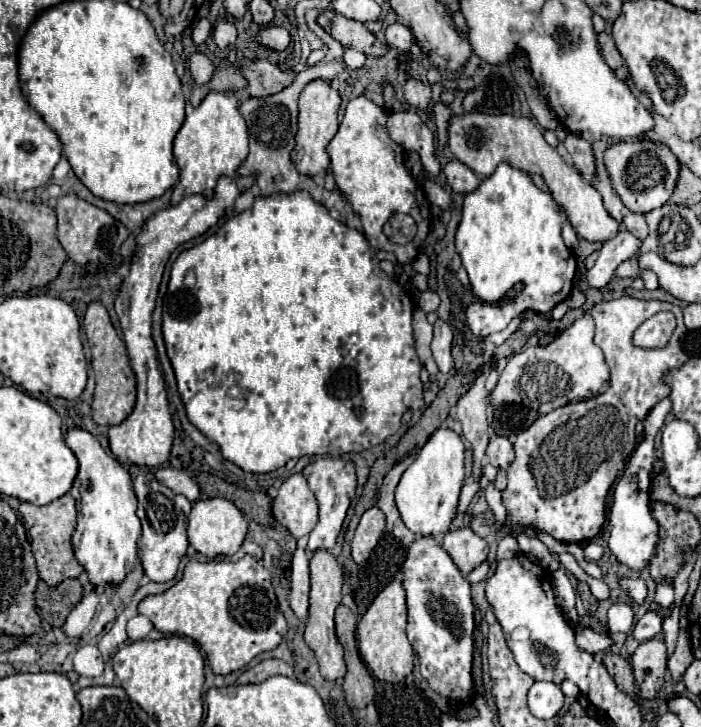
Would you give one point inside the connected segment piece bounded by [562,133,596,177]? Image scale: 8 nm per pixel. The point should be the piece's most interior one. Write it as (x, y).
(580, 151)

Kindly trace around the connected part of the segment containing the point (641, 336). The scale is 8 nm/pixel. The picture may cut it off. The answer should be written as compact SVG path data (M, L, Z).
M670 311L656 313L648 321L644 321L636 333L633 335L633 343L642 349L656 349L656 347L666 347L672 331L676 327L676 319Z

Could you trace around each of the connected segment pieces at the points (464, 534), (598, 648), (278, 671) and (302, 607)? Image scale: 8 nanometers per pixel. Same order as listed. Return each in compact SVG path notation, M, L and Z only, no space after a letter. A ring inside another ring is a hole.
M464 527L462 531L450 531L448 535L444 535L442 547L452 557L454 565L464 577L488 557L486 541L474 531L470 531L470 527Z
M578 627L576 629L576 643L580 649L596 655L596 653L602 653L610 647L614 641L608 633L598 633L590 627Z
M266 659L250 669L246 669L240 677L238 683L262 683L274 675L286 675L286 677L294 677L294 669L292 665L280 661L280 659Z
M296 549L292 557L292 593L290 593L290 607L298 619L308 617L308 595L310 595L310 569L308 557L302 549Z

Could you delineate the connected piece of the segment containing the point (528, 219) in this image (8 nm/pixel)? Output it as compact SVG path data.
M502 163L494 171L494 175L484 179L484 183L476 191L468 193L464 197L462 221L456 231L456 251L462 259L464 269L468 271L476 301L498 305L508 299L516 299L524 289L536 291L536 313L548 313L558 303L562 303L574 288L576 274L573 252L564 245L560 237L562 221L566 221L566 215L554 203L550 193L540 191L526 173L516 171L506 163Z

